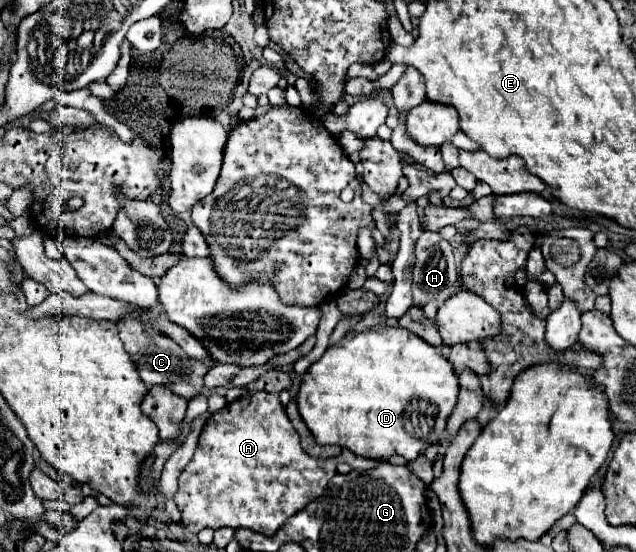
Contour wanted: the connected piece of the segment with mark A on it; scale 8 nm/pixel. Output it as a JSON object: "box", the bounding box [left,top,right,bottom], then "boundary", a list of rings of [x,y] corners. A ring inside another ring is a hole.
{"box":[175,392,375,536],"boundary":[[[249,392],[247,396],[227,404],[217,414],[211,414],[201,436],[199,446],[195,450],[193,460],[179,474],[179,488],[175,494],[175,504],[181,510],[181,524],[189,532],[201,532],[203,528],[249,528],[253,532],[261,532],[265,536],[273,536],[289,516],[297,514],[309,502],[319,498],[327,488],[327,482],[337,474],[335,466],[339,462],[347,462],[353,470],[369,470],[375,468],[375,460],[355,456],[349,450],[343,450],[337,458],[311,458],[299,444],[299,436],[293,430],[285,408],[279,402],[277,394],[269,392]]]}

